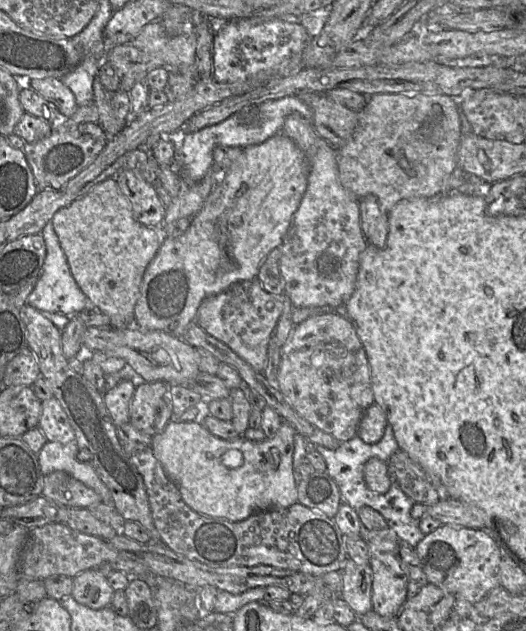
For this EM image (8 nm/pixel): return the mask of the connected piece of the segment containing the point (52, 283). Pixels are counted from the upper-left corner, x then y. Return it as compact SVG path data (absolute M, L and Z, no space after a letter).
M50 221L42 229L41 235L46 246L46 256L37 284L28 295L27 304L40 312L59 313L66 316L77 315L85 311L92 305L71 274L67 258Z

